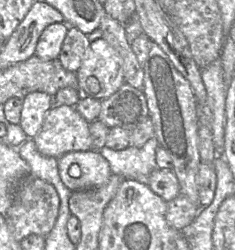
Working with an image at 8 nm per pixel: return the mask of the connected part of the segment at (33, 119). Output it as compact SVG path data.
M35 91L25 96L19 125L28 138L34 138L39 133L53 104L53 96L45 92Z

